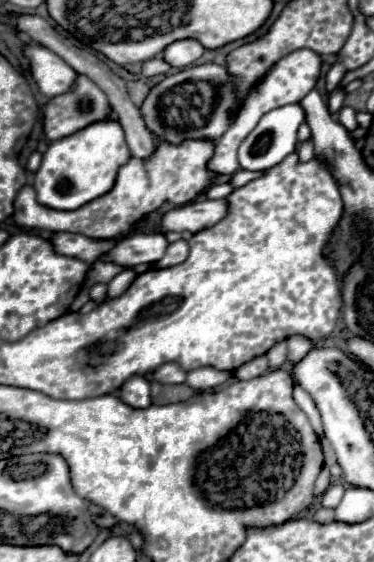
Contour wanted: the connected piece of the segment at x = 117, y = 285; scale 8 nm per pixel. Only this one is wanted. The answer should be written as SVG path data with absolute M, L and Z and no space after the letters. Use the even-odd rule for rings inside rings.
M130 269L130 273L117 274L117 276L107 284L107 288L109 288L109 298L121 296L135 278L137 278L137 274L132 269Z

